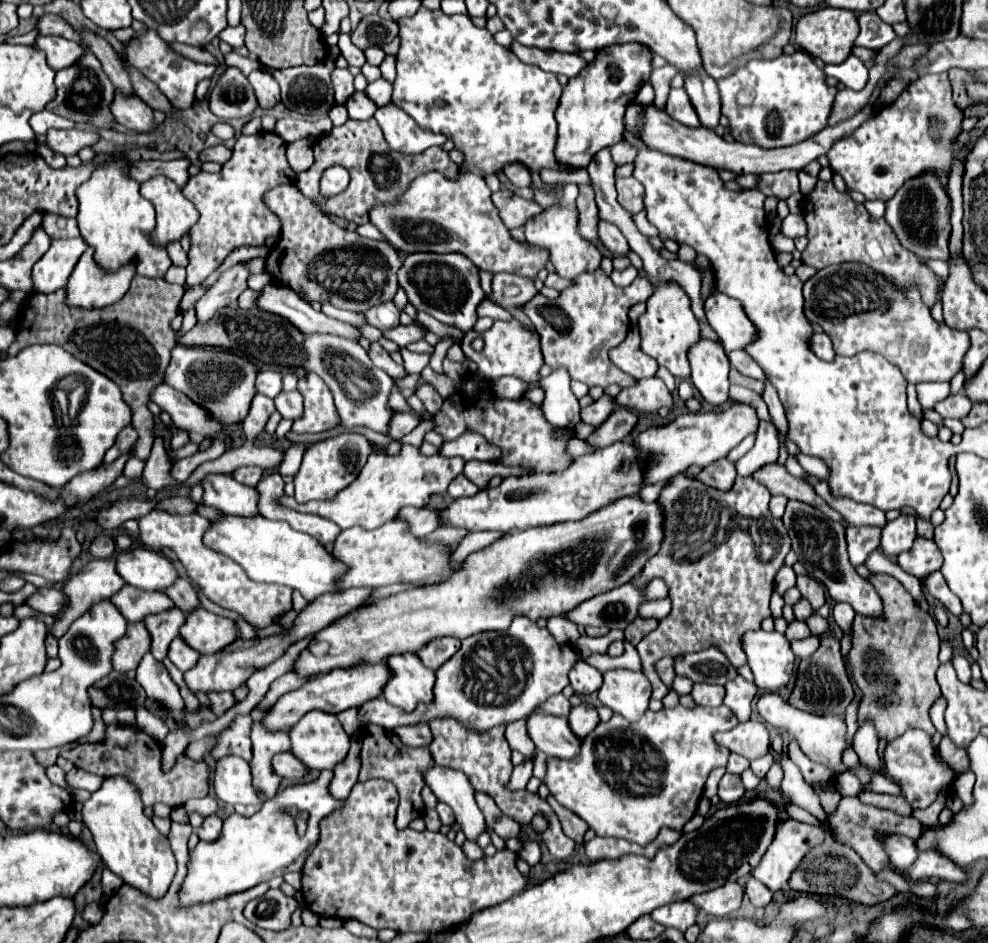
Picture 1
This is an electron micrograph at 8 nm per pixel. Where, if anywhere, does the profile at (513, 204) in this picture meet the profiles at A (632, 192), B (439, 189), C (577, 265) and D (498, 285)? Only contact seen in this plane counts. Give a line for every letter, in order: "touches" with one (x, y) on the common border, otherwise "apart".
A: apart
B: touches (498, 212)
C: touches (532, 216)
D: apart

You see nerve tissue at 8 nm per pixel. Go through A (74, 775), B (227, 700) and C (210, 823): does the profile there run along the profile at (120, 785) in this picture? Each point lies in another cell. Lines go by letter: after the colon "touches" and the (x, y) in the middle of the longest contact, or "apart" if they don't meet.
A: touches (99, 787)
B: apart
C: apart

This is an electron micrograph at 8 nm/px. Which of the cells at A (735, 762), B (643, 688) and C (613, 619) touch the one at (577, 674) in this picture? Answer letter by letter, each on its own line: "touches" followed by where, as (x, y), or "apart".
A: apart
B: touches (602, 682)
C: apart

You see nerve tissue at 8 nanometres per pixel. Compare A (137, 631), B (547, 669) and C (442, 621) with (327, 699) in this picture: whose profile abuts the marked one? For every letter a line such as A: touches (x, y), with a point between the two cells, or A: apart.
A: apart
B: touches (369, 700)
C: touches (346, 668)

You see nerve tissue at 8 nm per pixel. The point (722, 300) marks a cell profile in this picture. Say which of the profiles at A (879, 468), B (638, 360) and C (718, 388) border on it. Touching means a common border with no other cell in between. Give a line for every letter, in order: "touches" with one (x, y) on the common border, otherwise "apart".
A: touches (743, 312)
B: apart
C: touches (722, 345)

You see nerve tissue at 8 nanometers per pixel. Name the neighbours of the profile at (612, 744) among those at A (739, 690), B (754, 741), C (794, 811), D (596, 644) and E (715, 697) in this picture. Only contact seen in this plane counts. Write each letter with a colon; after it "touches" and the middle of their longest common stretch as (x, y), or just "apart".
A: touches (732, 711)
B: touches (723, 731)
C: apart
D: apart
E: touches (708, 706)

